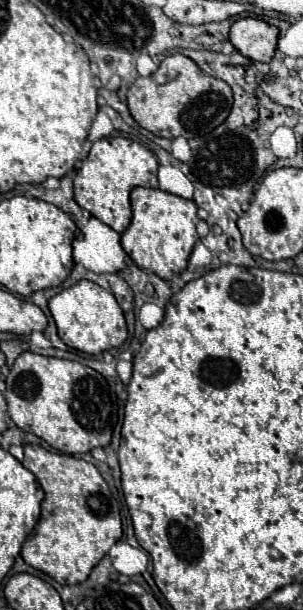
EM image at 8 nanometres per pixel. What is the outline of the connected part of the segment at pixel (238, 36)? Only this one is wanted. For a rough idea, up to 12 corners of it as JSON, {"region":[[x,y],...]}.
{"region":[[262,19],[234,21],[228,39],[250,61],[268,63],[278,29]]}

